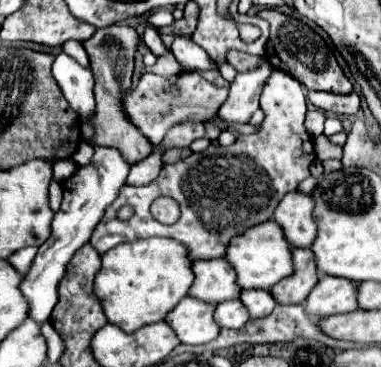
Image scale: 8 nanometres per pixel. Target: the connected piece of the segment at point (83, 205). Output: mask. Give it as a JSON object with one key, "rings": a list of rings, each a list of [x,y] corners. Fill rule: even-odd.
{"rings":[[[96,144],[92,162],[84,168],[78,168],[66,180],[66,184],[62,184],[64,200],[62,200],[60,212],[56,212],[56,216],[52,220],[52,234],[40,246],[28,274],[20,286],[22,294],[28,298],[32,320],[42,324],[50,318],[52,308],[58,302],[58,284],[66,274],[66,266],[68,266],[70,258],[74,256],[74,252],[78,248],[82,248],[90,240],[90,234],[92,234],[94,226],[100,222],[106,206],[110,206],[114,202],[114,198],[118,196],[118,190],[124,186],[128,170],[130,170],[130,166],[126,164],[126,160],[122,158],[122,154],[116,148],[106,148],[106,146]]]}

